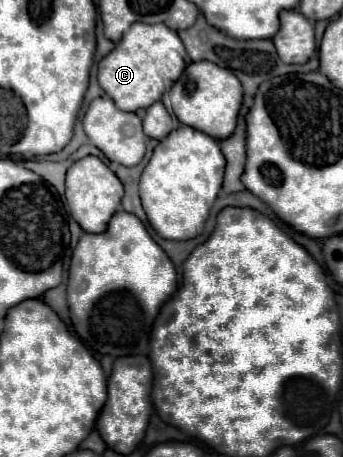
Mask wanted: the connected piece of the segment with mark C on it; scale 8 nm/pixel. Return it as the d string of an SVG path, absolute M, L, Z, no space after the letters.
M134 22L114 50L98 62L98 82L120 110L136 112L138 108L148 108L152 102L158 102L176 78L180 78L186 66L184 58L186 50L180 36L166 24Z

